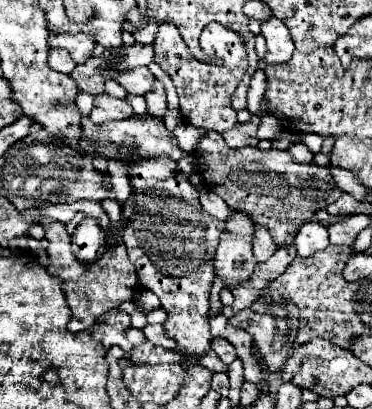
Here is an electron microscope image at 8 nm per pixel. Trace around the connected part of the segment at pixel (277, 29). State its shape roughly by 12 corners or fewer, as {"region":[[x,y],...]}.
{"region":[[280,19],[262,23],[266,63],[286,63],[294,53]]}

